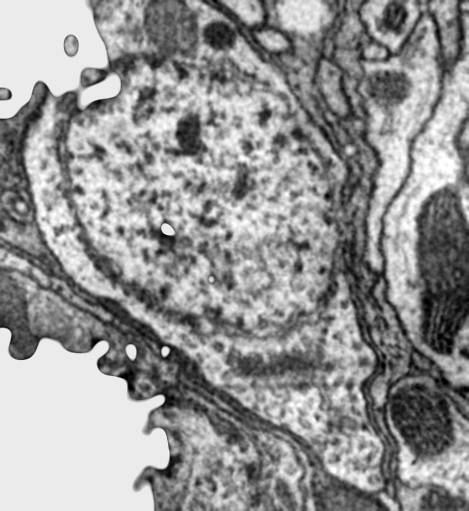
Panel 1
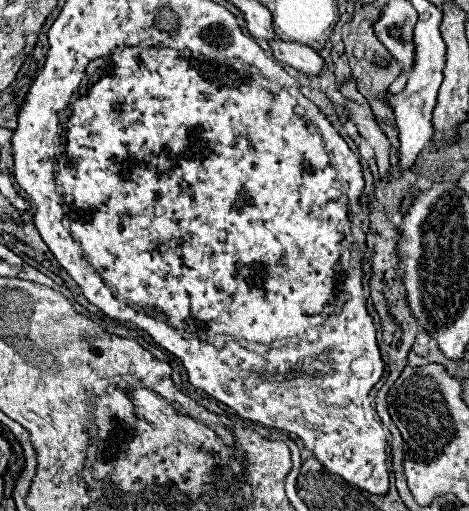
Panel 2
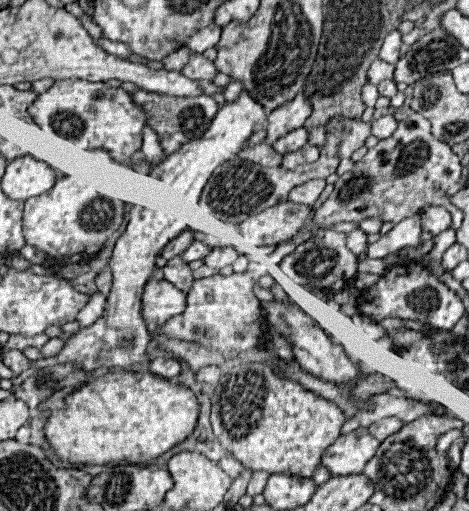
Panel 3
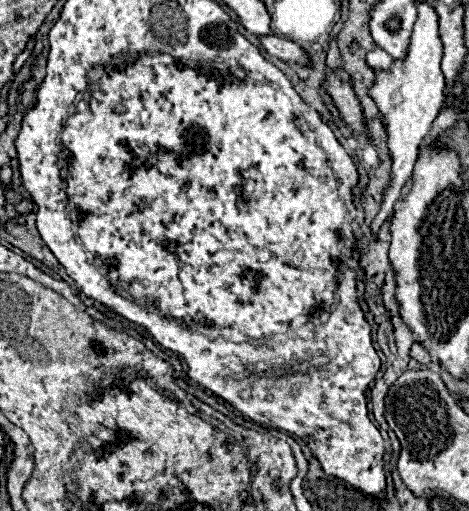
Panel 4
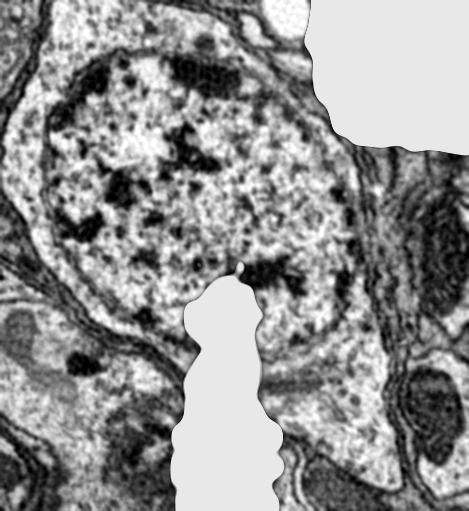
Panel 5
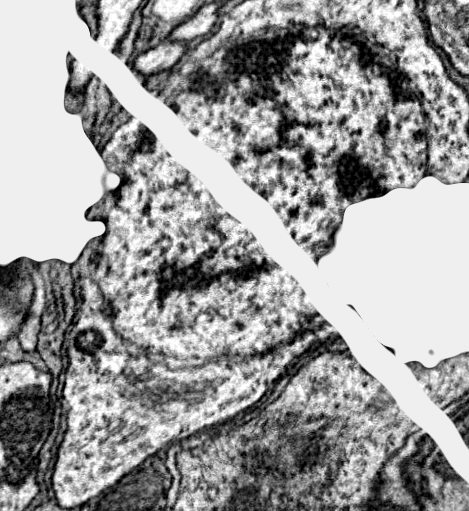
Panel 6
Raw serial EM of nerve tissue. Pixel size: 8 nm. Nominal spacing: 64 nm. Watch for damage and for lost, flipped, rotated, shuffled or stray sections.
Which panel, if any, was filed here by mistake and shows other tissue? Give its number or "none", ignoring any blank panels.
3

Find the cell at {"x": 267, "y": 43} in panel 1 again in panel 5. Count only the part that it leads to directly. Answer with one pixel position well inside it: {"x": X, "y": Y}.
{"x": 305, "y": 70}

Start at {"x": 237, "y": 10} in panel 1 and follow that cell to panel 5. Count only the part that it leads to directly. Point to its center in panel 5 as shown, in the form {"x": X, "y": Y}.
{"x": 251, "y": 30}

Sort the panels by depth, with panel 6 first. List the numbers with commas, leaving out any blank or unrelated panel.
6, 5, 2, 4, 1

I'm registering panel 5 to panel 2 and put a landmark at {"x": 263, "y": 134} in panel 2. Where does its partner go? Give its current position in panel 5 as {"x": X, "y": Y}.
{"x": 254, "y": 139}

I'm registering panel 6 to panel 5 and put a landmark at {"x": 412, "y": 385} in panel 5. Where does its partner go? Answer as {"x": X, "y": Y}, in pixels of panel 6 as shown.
{"x": 44, "y": 403}

